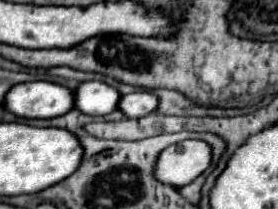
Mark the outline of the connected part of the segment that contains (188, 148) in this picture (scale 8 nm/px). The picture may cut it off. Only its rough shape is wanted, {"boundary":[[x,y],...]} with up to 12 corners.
{"boundary":[[186,139],[162,151],[156,177],[184,187],[212,163],[212,147]]}

